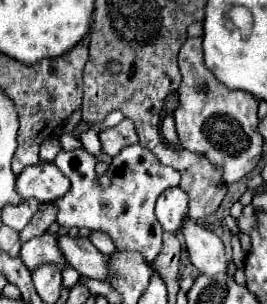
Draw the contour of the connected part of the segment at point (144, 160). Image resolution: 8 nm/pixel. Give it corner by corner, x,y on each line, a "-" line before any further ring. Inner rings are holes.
140,143
124,147
106,169
110,185
104,189
96,175
96,157
82,149
72,149
56,155
56,159
74,159
74,185
70,191
52,201
56,207
56,221
62,227
86,227
106,231
118,251
138,251
150,265
162,249
162,225
154,215
156,199
170,187
180,183
180,171
170,165
162,165
158,157

